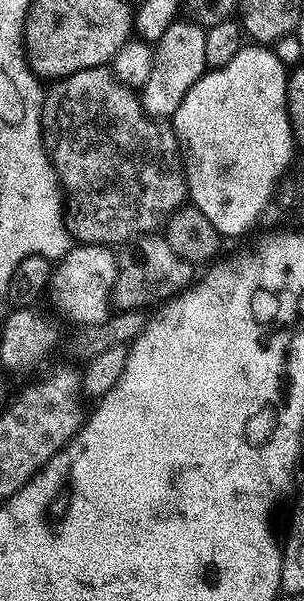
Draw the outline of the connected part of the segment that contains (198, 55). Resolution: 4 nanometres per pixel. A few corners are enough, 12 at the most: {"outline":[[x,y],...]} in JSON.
{"outline":[[174,20],[139,97],[172,119],[206,72],[206,27]]}

